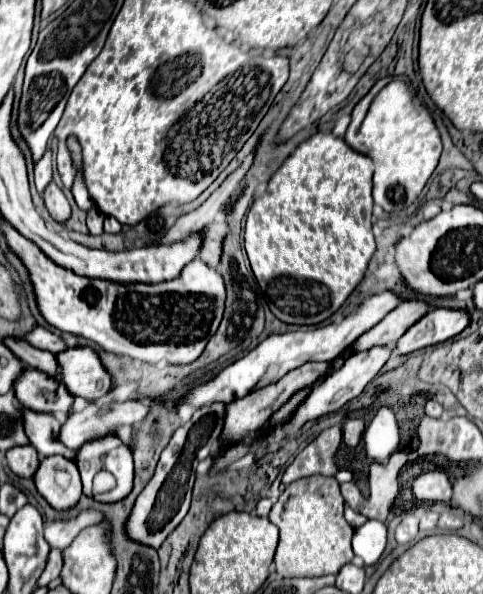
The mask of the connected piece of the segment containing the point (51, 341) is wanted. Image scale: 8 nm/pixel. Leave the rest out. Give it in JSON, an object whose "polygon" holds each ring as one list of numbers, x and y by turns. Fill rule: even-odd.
{"polygon":[[36,326,28,334,24,334,24,340,30,342,34,348,40,348,40,350,46,350,46,352,52,352,52,354,58,354,58,352,66,350,60,336,56,336,54,332,50,332,46,328,40,328,40,326]]}

